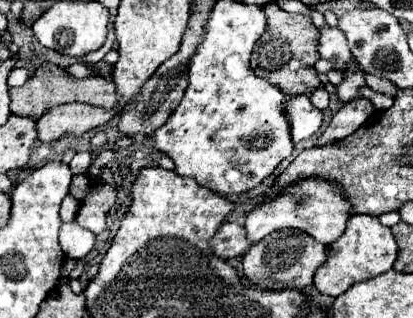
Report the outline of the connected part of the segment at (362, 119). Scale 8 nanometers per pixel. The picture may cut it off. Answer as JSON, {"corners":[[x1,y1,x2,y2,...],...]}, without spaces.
{"corners":[[365,102,345,104,333,116,333,120,323,128,323,134,315,140,315,146,325,146,329,142,345,138,345,134,351,134,351,130,357,130,359,126,363,126,373,112,375,112,375,108,369,110,369,106,365,106]]}

